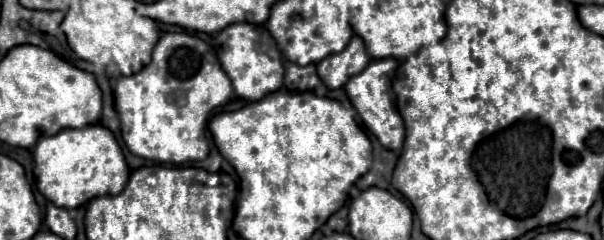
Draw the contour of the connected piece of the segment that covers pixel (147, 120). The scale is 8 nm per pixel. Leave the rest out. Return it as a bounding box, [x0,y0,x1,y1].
[114,33,232,165]

